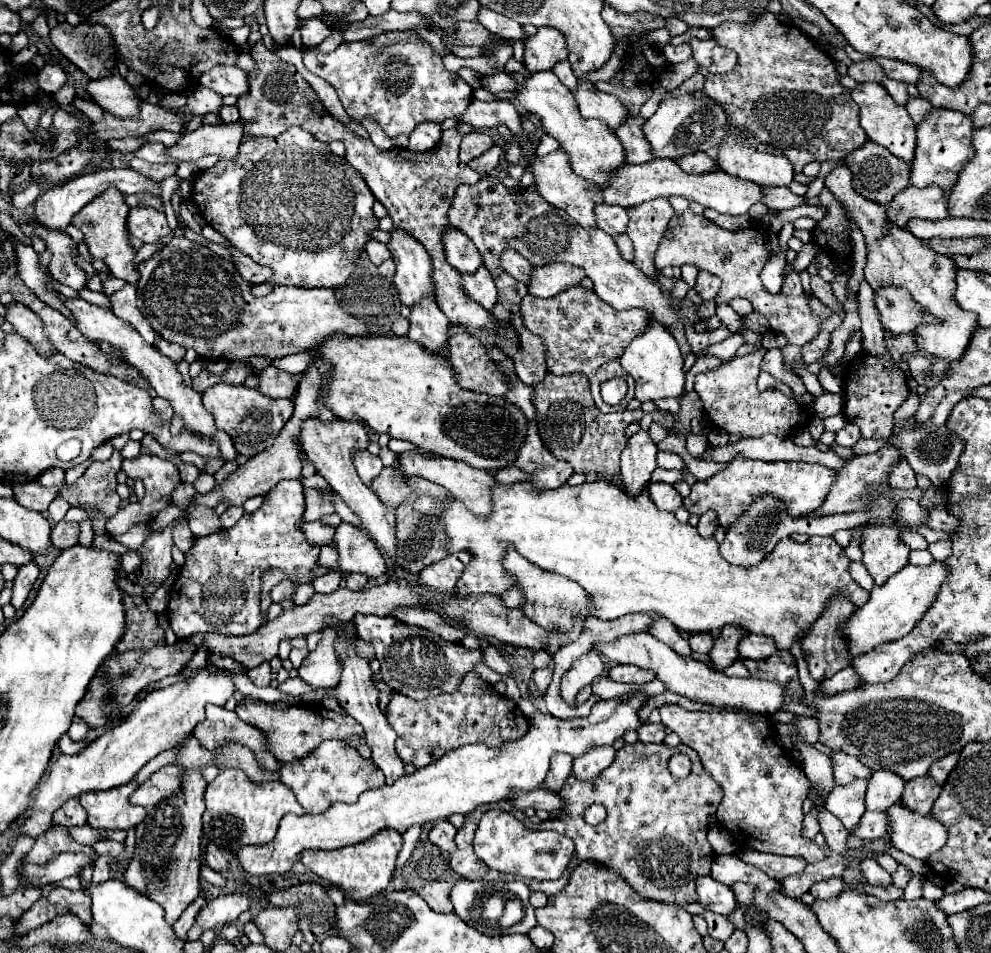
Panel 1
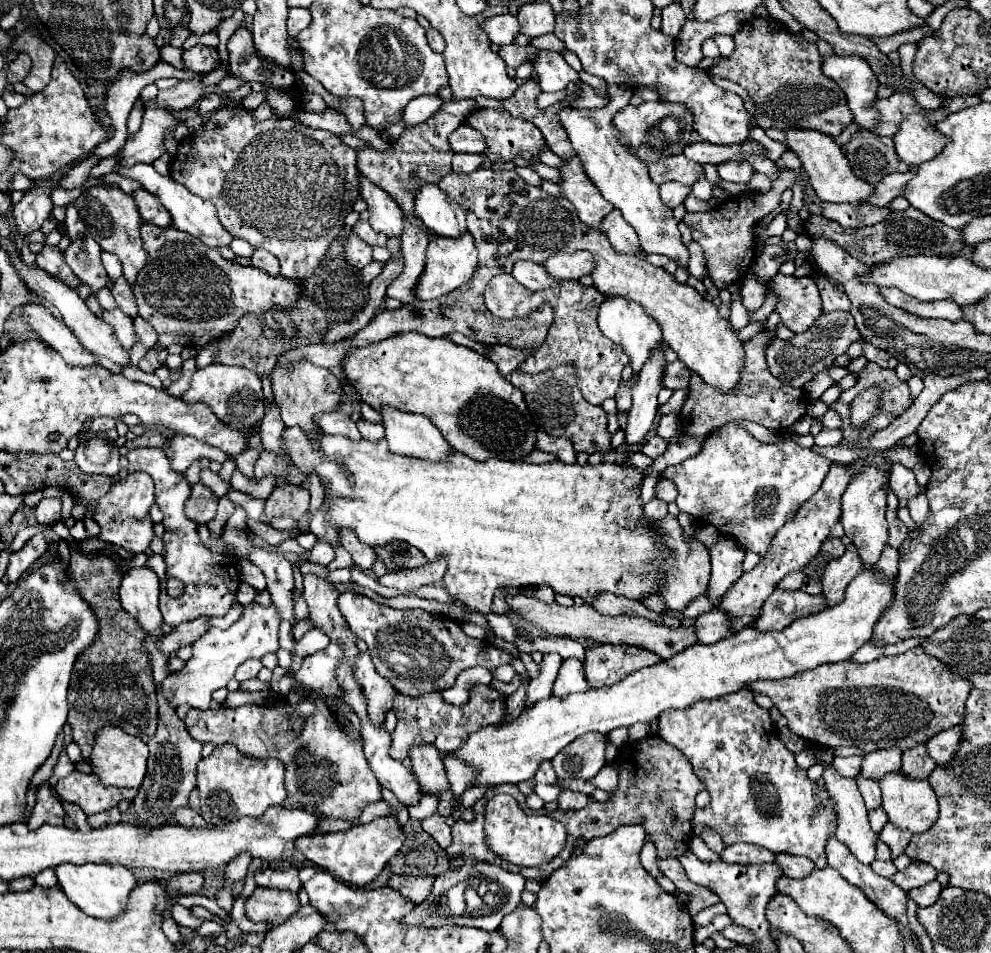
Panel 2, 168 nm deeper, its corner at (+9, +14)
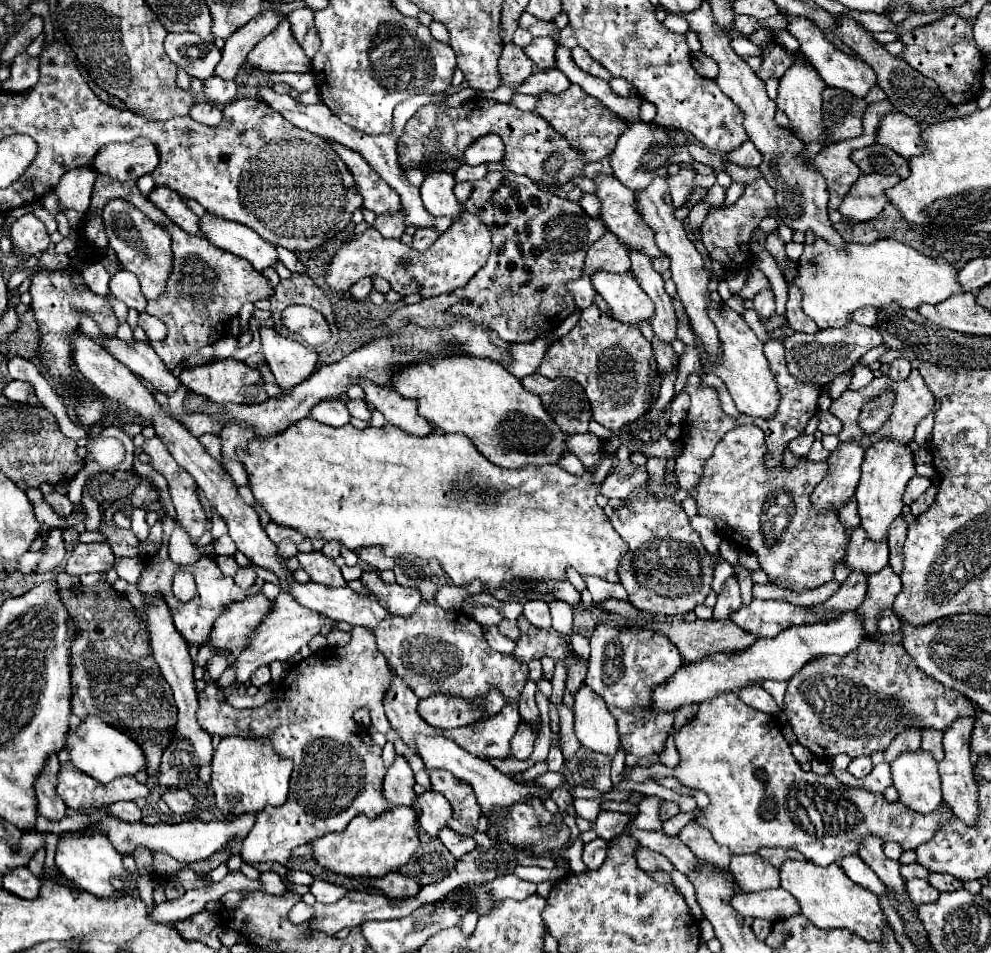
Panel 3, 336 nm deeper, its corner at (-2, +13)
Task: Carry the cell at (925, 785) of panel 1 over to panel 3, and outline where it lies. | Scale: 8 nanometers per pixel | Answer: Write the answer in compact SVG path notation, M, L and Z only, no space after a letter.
M923 729L923 741L921 741L921 749L927 749L933 753L933 757L937 761L943 759L943 745L941 745L941 737L943 731L939 729Z

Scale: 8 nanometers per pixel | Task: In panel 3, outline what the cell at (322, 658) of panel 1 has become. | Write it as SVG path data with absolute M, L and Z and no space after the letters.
M353 627L351 633L353 633L353 639L349 645L325 647L313 653L311 657L303 659L301 663L293 665L283 677L283 681L279 683L275 697L263 707L235 709L227 701L217 701L217 685L213 679L199 693L197 719L199 719L199 725L209 735L269 737L273 743L273 749L281 757L291 757L295 763L287 801L279 807L265 807L263 811L259 811L253 829L243 841L241 857L247 863L277 861L281 865L287 865L293 857L295 847L303 843L311 843L313 839L323 837L325 833L341 833L349 825L349 821L359 813L365 813L367 817L375 819L377 815L389 809L381 797L381 785L383 785L383 775L385 775L381 747L373 739L369 739L369 731L353 719L355 709L365 707L371 711L373 728L381 733L391 729L383 706L383 695L391 681L389 665L385 657L381 655L381 651L377 649L373 631L369 631L367 627Z

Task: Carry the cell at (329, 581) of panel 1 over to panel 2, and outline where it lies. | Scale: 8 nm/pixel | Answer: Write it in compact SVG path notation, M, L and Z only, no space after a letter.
M316 542L314 548L310 550L310 556L308 556L310 562L316 562L316 564L322 564L322 566L328 566L332 560L334 560L334 550L326 544L326 542Z

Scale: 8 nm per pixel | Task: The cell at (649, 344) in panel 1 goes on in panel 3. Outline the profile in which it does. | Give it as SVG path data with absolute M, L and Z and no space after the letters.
M595 271L591 275L591 285L595 291L607 301L607 305L613 311L613 319L637 325L641 319L651 319L655 307L647 295L643 295L643 289L639 283L635 283L635 275L631 273L609 273L609 271Z

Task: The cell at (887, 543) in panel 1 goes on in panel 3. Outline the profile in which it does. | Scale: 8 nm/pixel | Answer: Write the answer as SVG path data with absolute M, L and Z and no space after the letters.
M881 439L865 449L863 465L861 465L861 479L855 491L855 499L859 503L859 515L861 515L861 527L867 531L867 535L875 541L885 539L889 525L901 515L903 509L903 491L907 481L915 475L915 463L913 463L913 451L909 445L903 445L895 439Z

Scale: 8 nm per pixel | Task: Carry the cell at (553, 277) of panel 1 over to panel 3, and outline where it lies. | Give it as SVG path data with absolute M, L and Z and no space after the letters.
M605 231L601 241L593 243L587 251L583 273L589 275L595 267L603 267L603 271L611 273L627 273L631 269L629 247L625 247L613 231Z

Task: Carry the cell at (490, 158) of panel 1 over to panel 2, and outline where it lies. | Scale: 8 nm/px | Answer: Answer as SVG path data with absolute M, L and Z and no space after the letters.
M468 152L454 154L452 170L460 172L460 174L468 174L468 172L478 170L482 166L482 162L484 162L484 154L468 154Z

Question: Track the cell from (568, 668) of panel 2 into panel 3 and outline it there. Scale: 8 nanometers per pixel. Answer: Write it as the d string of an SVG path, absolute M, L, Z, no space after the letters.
M587 685L575 695L575 735L591 751L613 757L621 745L615 717Z

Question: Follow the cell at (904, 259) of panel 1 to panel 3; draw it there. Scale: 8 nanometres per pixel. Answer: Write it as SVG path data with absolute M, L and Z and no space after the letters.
M791 55L793 65L783 73L783 77L779 79L779 91L777 91L777 107L789 117L795 135L805 143L819 143L821 147L829 145L825 141L825 133L821 127L821 93L827 87L825 81L821 79L821 75L811 67L811 63L807 63L805 57L799 55Z

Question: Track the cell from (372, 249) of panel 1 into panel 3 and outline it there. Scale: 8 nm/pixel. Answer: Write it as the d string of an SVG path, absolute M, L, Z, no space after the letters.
M397 211L395 215L377 215L377 221L375 221L375 229L385 235L385 237L393 237L393 239L399 239L405 231L405 217L403 217L403 211Z

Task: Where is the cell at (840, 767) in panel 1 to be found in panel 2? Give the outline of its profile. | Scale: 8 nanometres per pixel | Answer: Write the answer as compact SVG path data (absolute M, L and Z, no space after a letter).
M838 756L834 758L832 766L838 770L840 776L846 776L846 778L854 778L858 772L860 772L860 766L862 766L862 756Z

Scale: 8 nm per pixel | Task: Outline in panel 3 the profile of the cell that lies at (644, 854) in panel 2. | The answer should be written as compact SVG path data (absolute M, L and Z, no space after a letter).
M695 809L688 813L679 813L675 817L663 823L663 831L668 835L676 836L677 833L693 818L697 817L700 813L699 809Z

